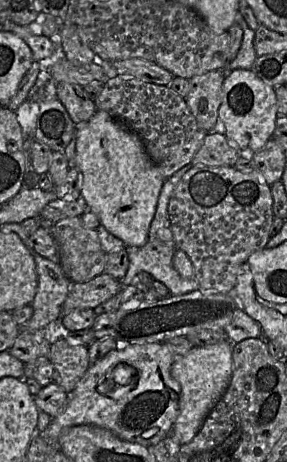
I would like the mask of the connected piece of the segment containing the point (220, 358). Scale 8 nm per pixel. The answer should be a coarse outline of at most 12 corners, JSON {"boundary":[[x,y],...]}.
{"boundary":[[233,345],[195,346],[176,356],[181,387],[171,432],[194,439],[227,390]]}

